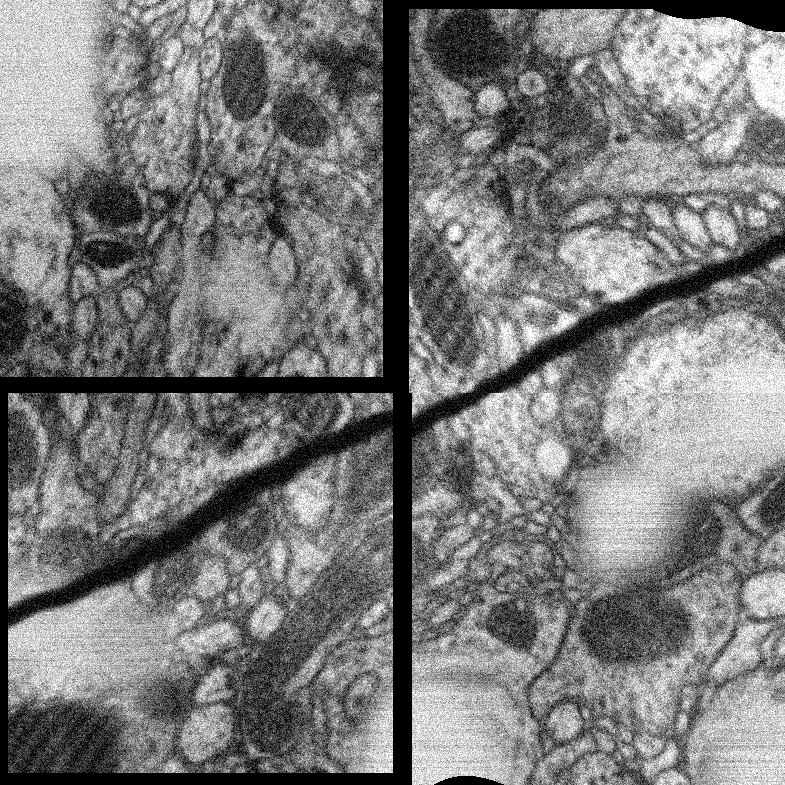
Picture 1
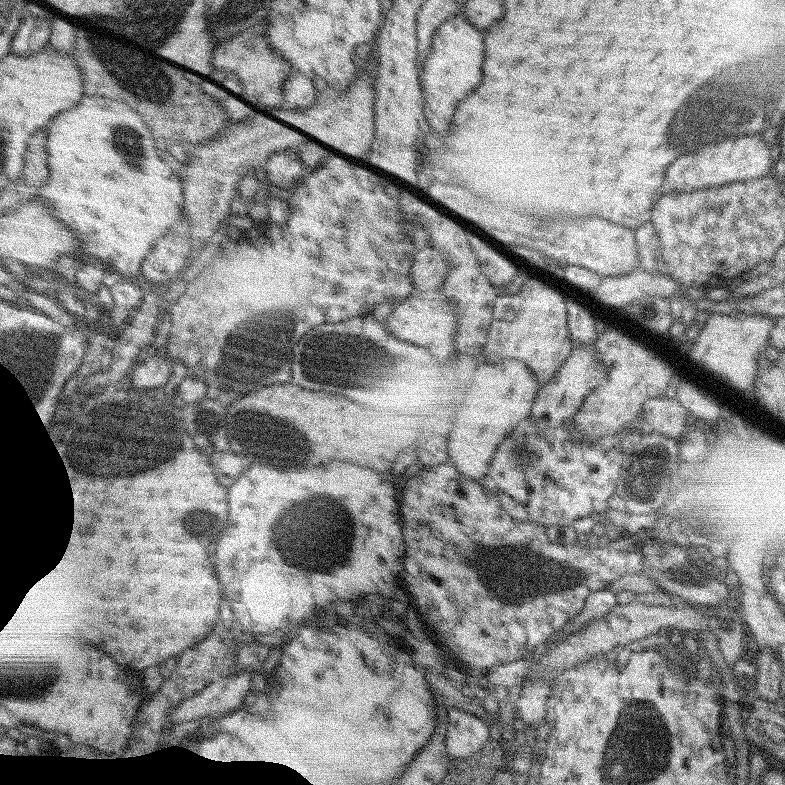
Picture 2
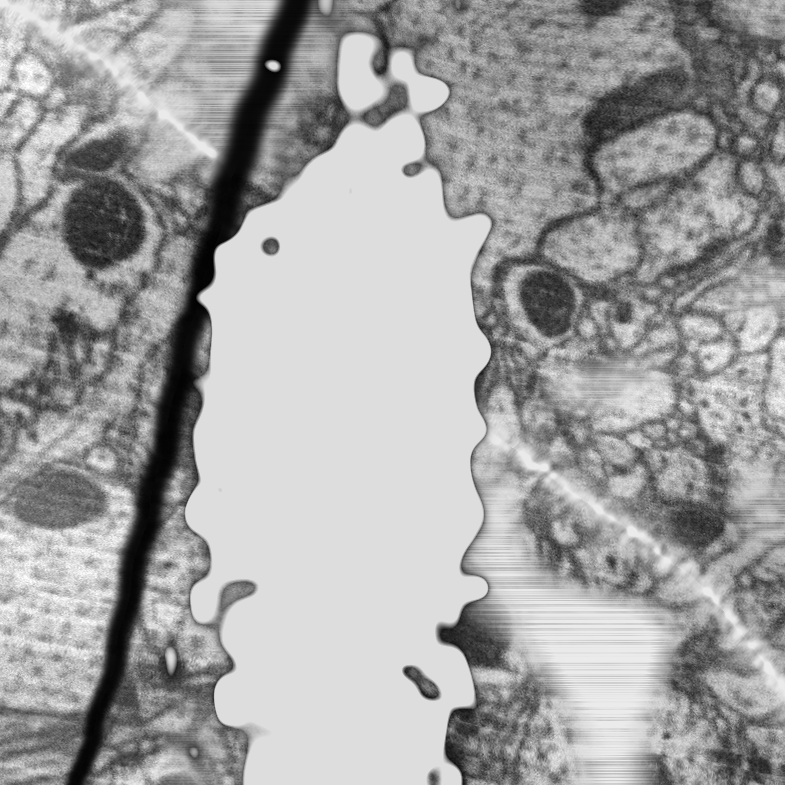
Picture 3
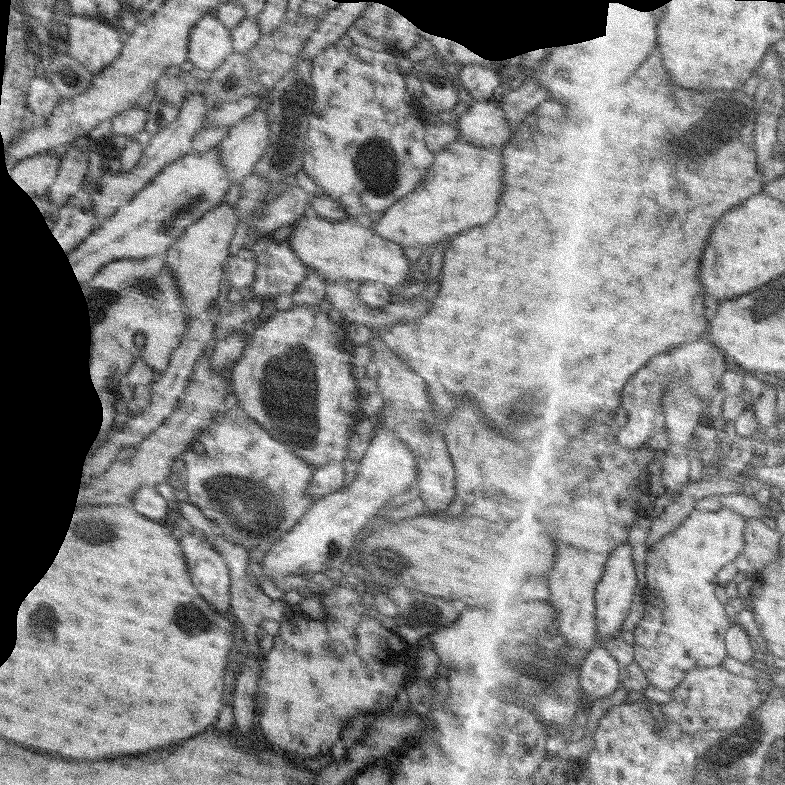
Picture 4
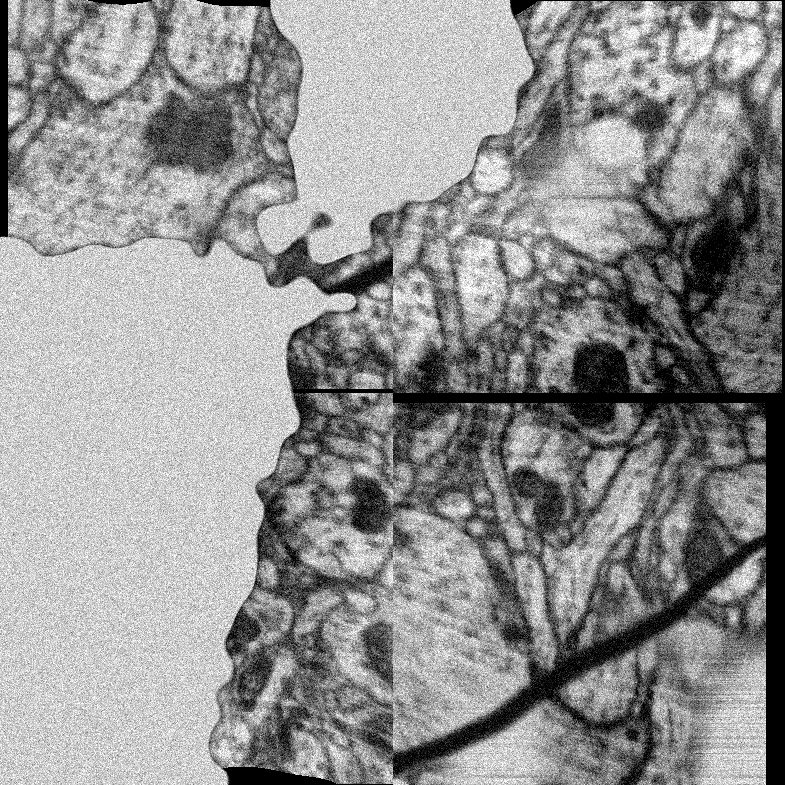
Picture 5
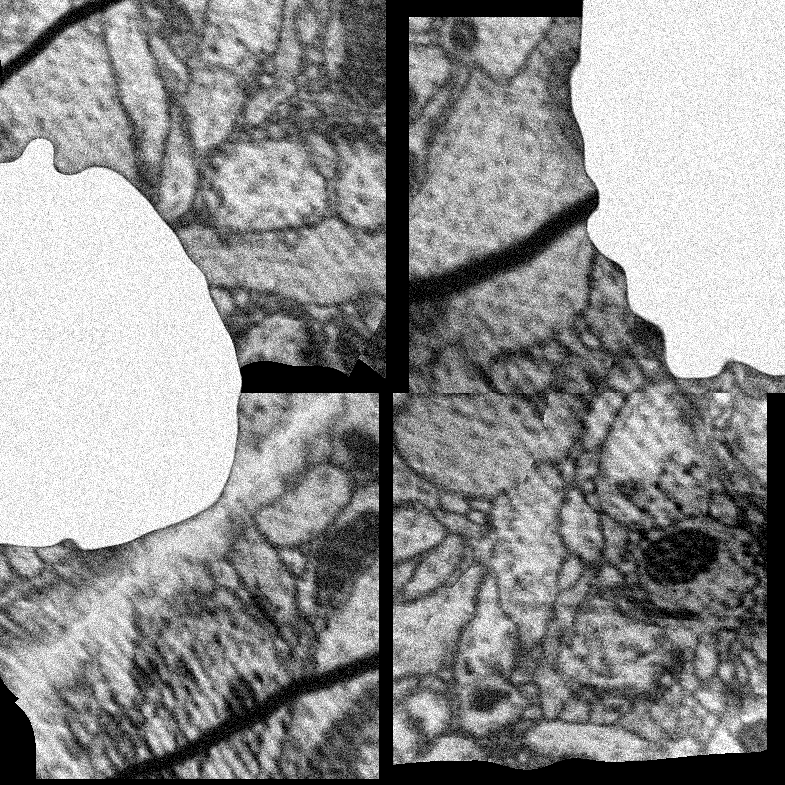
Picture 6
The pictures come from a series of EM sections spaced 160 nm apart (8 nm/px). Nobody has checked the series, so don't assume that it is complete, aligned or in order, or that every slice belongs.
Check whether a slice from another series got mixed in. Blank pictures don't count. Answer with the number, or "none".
1

